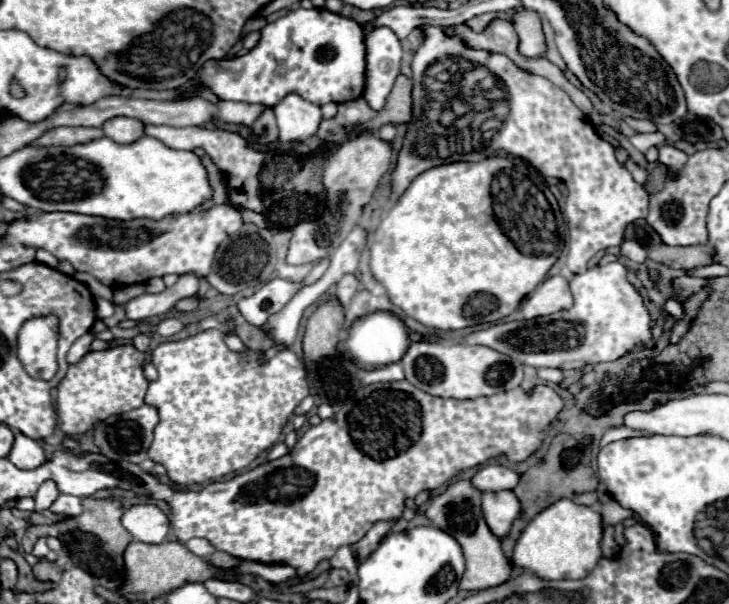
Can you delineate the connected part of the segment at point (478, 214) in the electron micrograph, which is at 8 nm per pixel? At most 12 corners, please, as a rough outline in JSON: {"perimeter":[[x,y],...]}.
{"perimeter":[[524,159],[432,167],[372,237],[434,329],[508,317],[564,219]]}

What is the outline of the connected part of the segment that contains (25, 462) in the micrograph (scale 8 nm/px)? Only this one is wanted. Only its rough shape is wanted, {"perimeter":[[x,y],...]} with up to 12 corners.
{"perimeter":[[16,433],[8,459],[18,469],[46,461],[40,443]]}

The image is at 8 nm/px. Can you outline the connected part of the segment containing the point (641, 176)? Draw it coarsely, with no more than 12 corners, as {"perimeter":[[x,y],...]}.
{"perimeter":[[630,157],[624,167],[632,173],[634,181],[646,183],[646,169],[636,165]]}

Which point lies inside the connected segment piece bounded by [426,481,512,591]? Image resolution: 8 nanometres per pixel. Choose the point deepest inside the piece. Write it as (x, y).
(458, 511)

